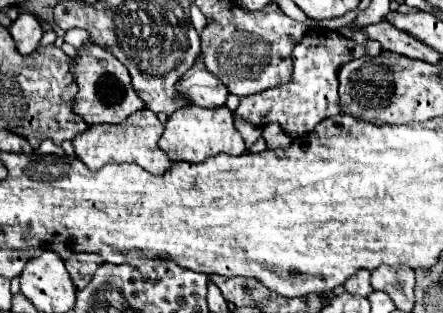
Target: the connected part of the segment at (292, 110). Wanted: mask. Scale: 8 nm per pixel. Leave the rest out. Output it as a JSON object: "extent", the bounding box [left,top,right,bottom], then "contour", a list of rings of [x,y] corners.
{"extent":[234,28,368,136],"contour":[[[310,28],[304,34],[304,40],[296,44],[292,52],[294,60],[294,74],[284,88],[270,88],[268,92],[258,92],[256,96],[242,96],[238,108],[234,110],[236,118],[248,120],[252,126],[266,126],[270,122],[282,124],[286,132],[292,136],[302,136],[314,130],[318,122],[324,118],[342,114],[342,106],[338,100],[338,88],[336,88],[336,68],[342,62],[366,56],[368,48],[356,44],[354,40],[338,34],[336,30],[328,28]]]}

